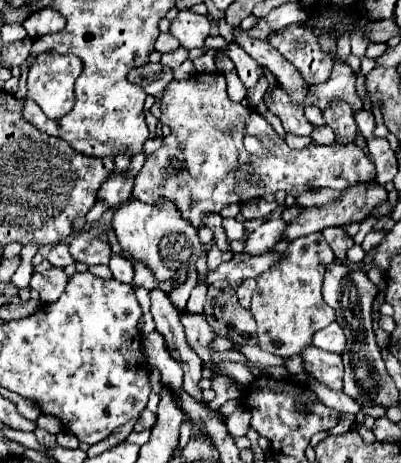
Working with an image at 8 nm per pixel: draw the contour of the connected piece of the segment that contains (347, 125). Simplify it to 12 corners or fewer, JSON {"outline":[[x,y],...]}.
{"outline":[[330,102],[324,120],[338,144],[356,136],[354,112],[342,102]]}

